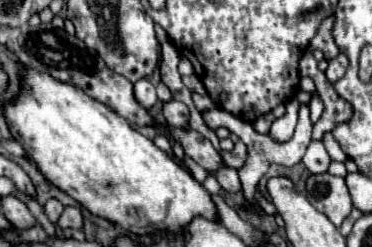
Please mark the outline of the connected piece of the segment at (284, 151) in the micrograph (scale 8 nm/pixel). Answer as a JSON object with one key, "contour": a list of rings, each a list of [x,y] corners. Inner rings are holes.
{"contour":[[[302,105],[302,107],[300,107],[300,119],[298,119],[296,131],[294,131],[292,139],[290,139],[290,141],[284,141],[284,143],[274,141],[268,133],[266,133],[266,135],[264,135],[264,133],[258,133],[258,131],[252,127],[252,123],[248,123],[248,121],[244,121],[244,119],[238,119],[236,115],[230,115],[228,111],[222,111],[222,109],[218,109],[218,107],[214,107],[212,111],[206,111],[206,113],[204,113],[204,121],[206,121],[206,125],[212,127],[212,129],[226,127],[226,129],[230,129],[232,133],[236,133],[236,135],[240,137],[240,141],[244,141],[246,151],[248,151],[248,157],[246,157],[244,165],[238,169],[238,175],[240,175],[244,199],[248,201],[248,205],[250,205],[252,211],[256,211],[256,207],[258,207],[258,201],[256,201],[256,197],[254,197],[256,185],[258,185],[258,181],[266,175],[268,167],[270,167],[272,163],[286,165],[286,167],[296,165],[298,161],[302,161],[302,157],[304,157],[304,153],[306,153],[306,147],[308,147],[308,143],[312,141],[312,123],[310,123],[308,105]]]}

